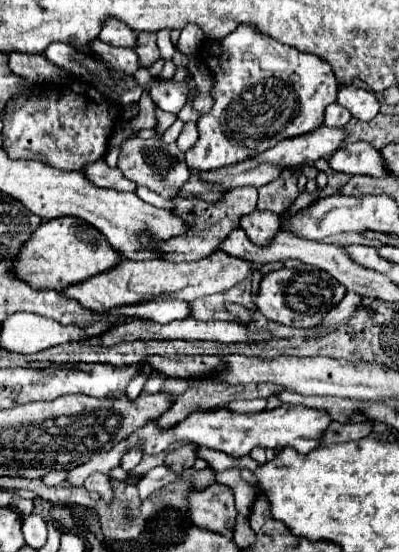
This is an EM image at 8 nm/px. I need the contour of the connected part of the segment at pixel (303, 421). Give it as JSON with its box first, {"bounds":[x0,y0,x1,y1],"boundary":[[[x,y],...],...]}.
{"bounds":[67,403,331,485],"boundary":[[[283,403],[277,409],[261,411],[261,413],[235,413],[235,411],[229,411],[229,409],[193,411],[181,423],[177,423],[175,427],[167,427],[167,429],[159,427],[157,421],[149,421],[147,425],[133,431],[127,439],[117,443],[111,451],[93,455],[87,463],[71,469],[67,479],[69,479],[71,485],[83,485],[83,481],[95,471],[111,475],[111,471],[115,467],[119,467],[121,457],[131,447],[139,447],[143,453],[153,455],[153,453],[167,451],[169,447],[177,447],[181,441],[193,441],[193,443],[209,447],[209,449],[219,449],[219,451],[225,451],[227,455],[233,455],[233,457],[243,457],[253,447],[263,447],[263,449],[295,447],[301,453],[309,453],[309,451],[313,451],[317,447],[321,431],[325,431],[329,421],[331,419],[329,419],[325,409],[311,409],[311,407],[305,407],[305,405],[289,405],[289,403]]]}

